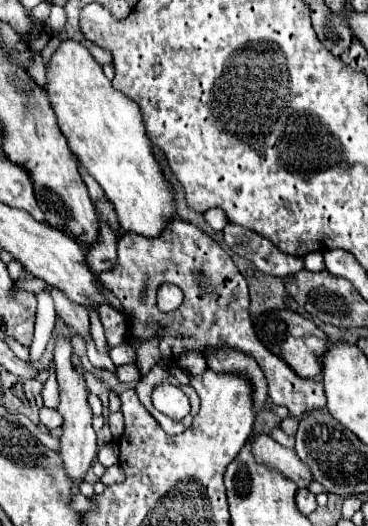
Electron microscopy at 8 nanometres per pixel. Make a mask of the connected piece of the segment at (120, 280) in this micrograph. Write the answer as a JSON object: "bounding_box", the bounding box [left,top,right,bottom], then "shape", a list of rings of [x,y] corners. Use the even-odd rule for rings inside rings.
{"bounding_box":[99,219,325,435],"shape":[[[171,219],[165,231],[161,231],[161,235],[157,237],[123,233],[117,239],[117,263],[109,271],[99,273],[99,281],[109,291],[113,291],[113,295],[121,301],[129,323],[129,341],[135,351],[141,343],[161,333],[161,327],[167,329],[159,345],[161,359],[149,369],[149,373],[141,375],[139,383],[135,385],[139,401],[157,419],[165,433],[169,435],[183,433],[185,429],[191,427],[191,421],[199,411],[199,397],[195,389],[183,387],[171,375],[169,365],[177,363],[185,353],[207,355],[207,351],[221,347],[233,347],[237,351],[245,351],[247,355],[251,355],[267,377],[269,397],[273,405],[285,405],[293,417],[303,419],[307,413],[315,409],[325,409],[325,393],[321,379],[299,377],[293,369],[289,369],[283,363],[283,359],[279,359],[261,345],[253,331],[249,315],[249,291],[245,277],[239,273],[229,253],[225,253],[207,233],[203,233],[195,225],[185,223],[181,219]],[[163,283],[173,283],[183,291],[185,297],[183,305],[173,313],[161,313],[157,309],[155,293]],[[159,383],[171,383],[185,391],[185,395],[191,401],[191,413],[185,419],[173,421],[153,407],[151,393]]]}

